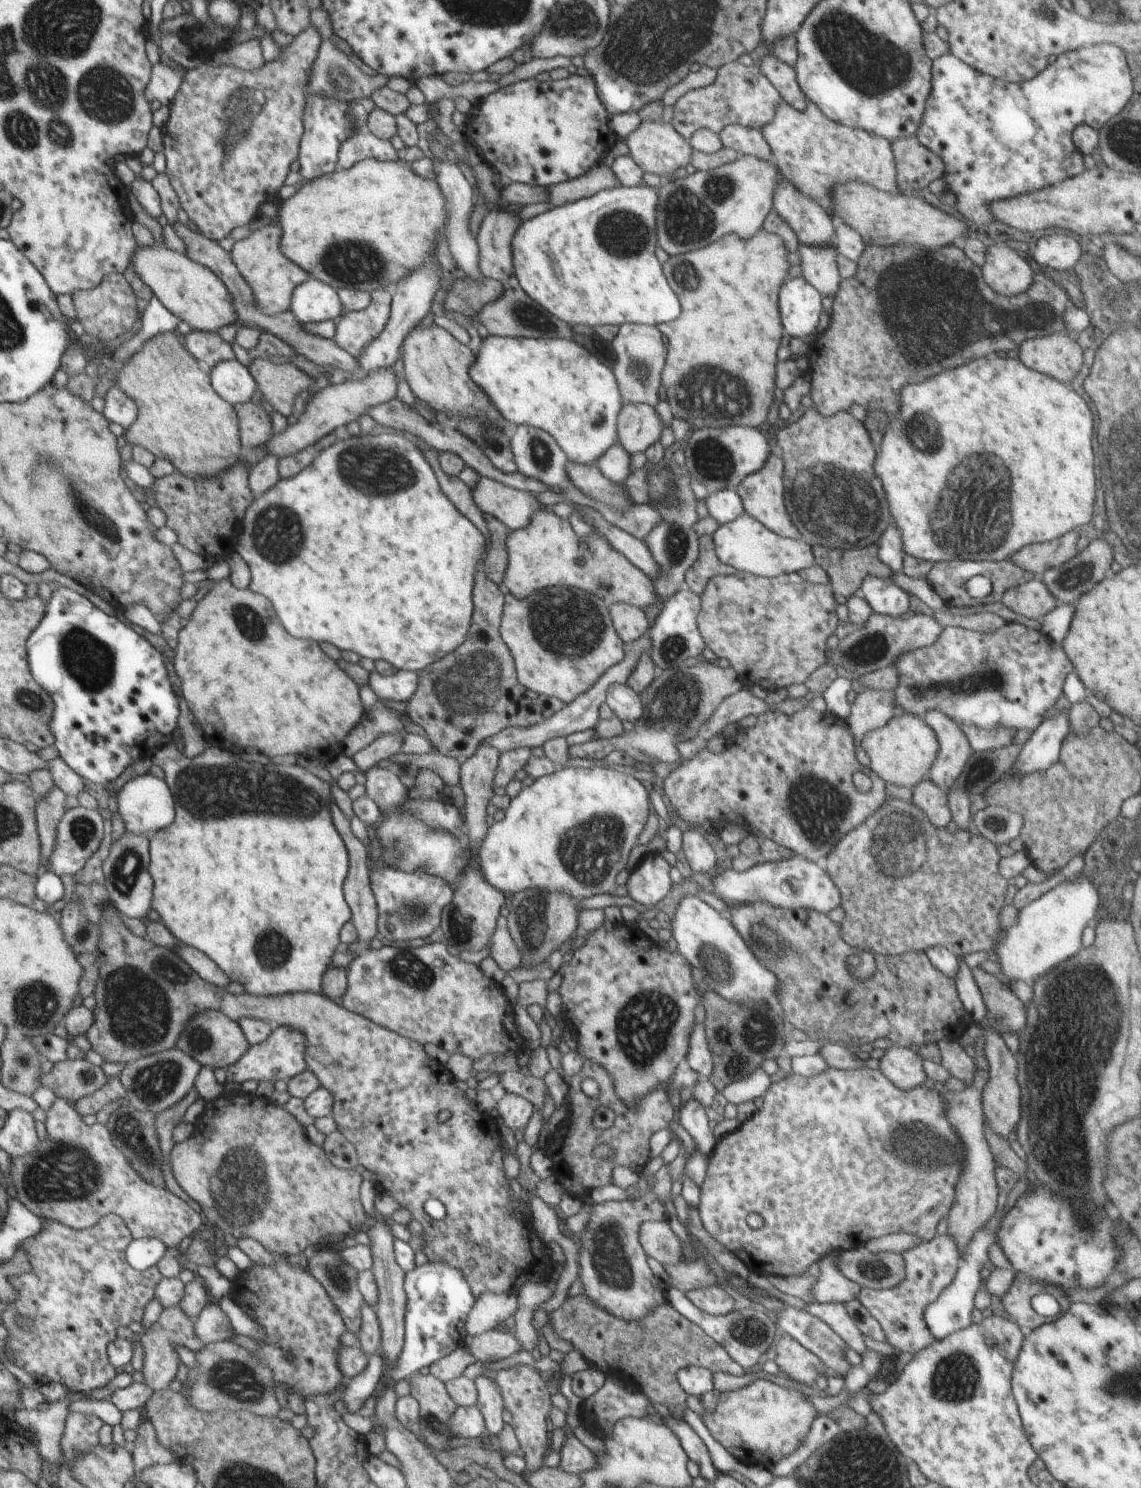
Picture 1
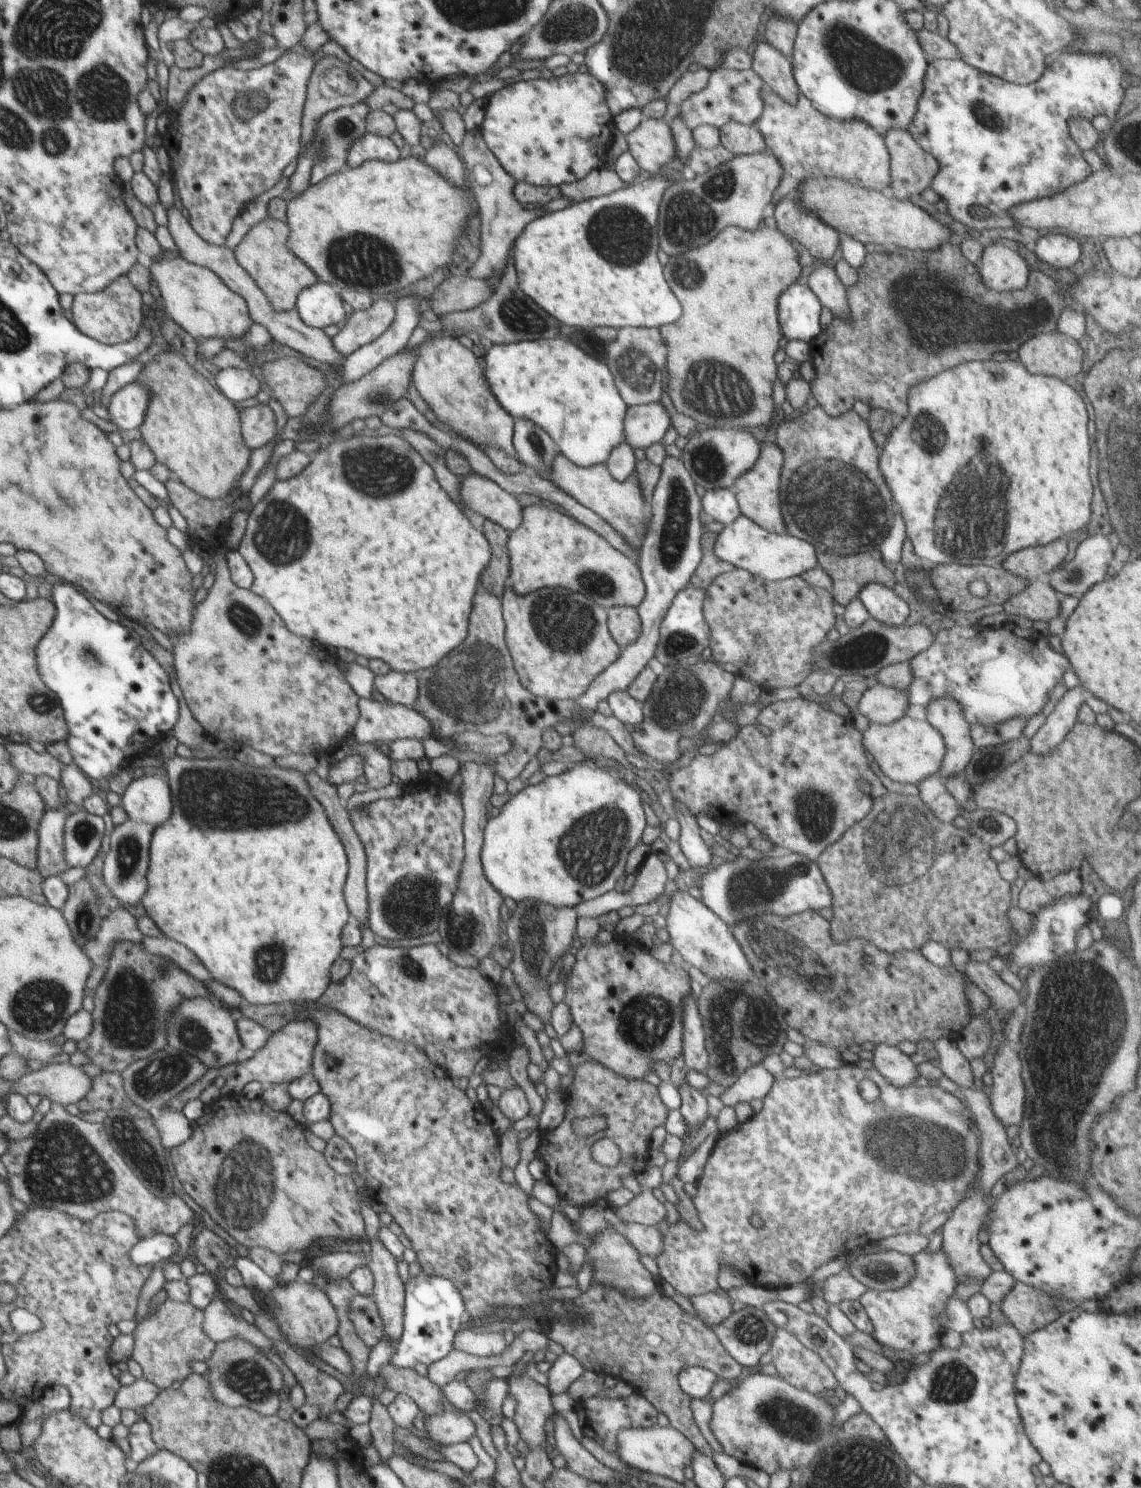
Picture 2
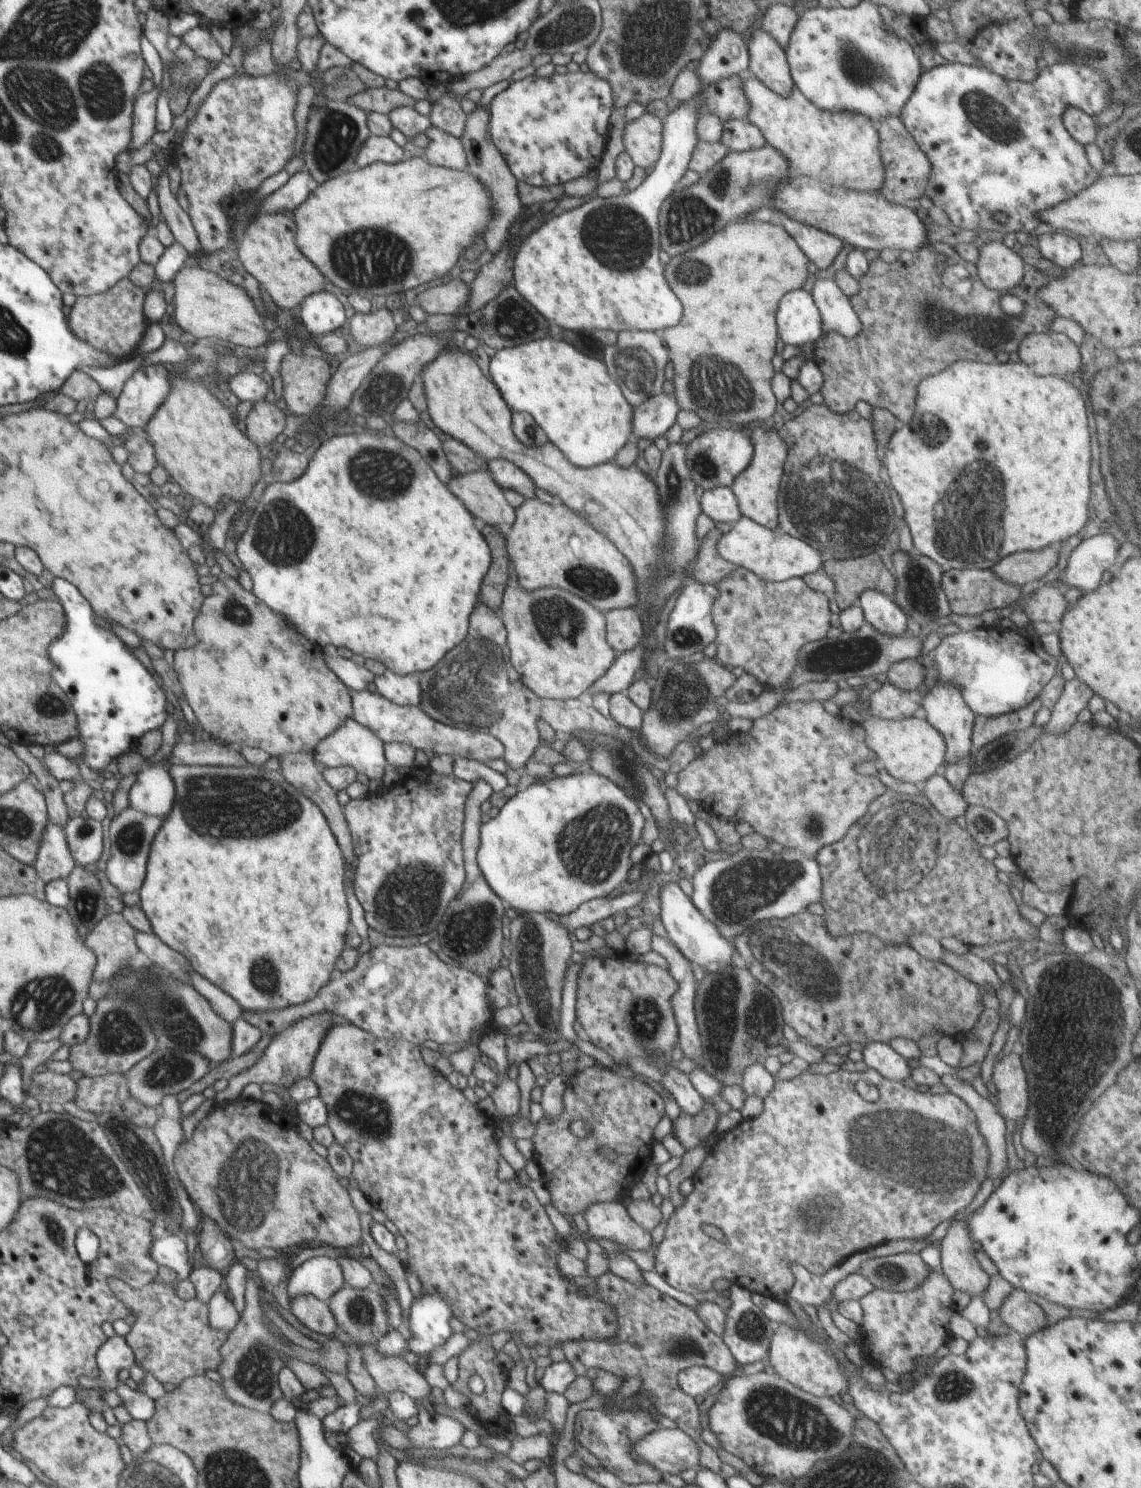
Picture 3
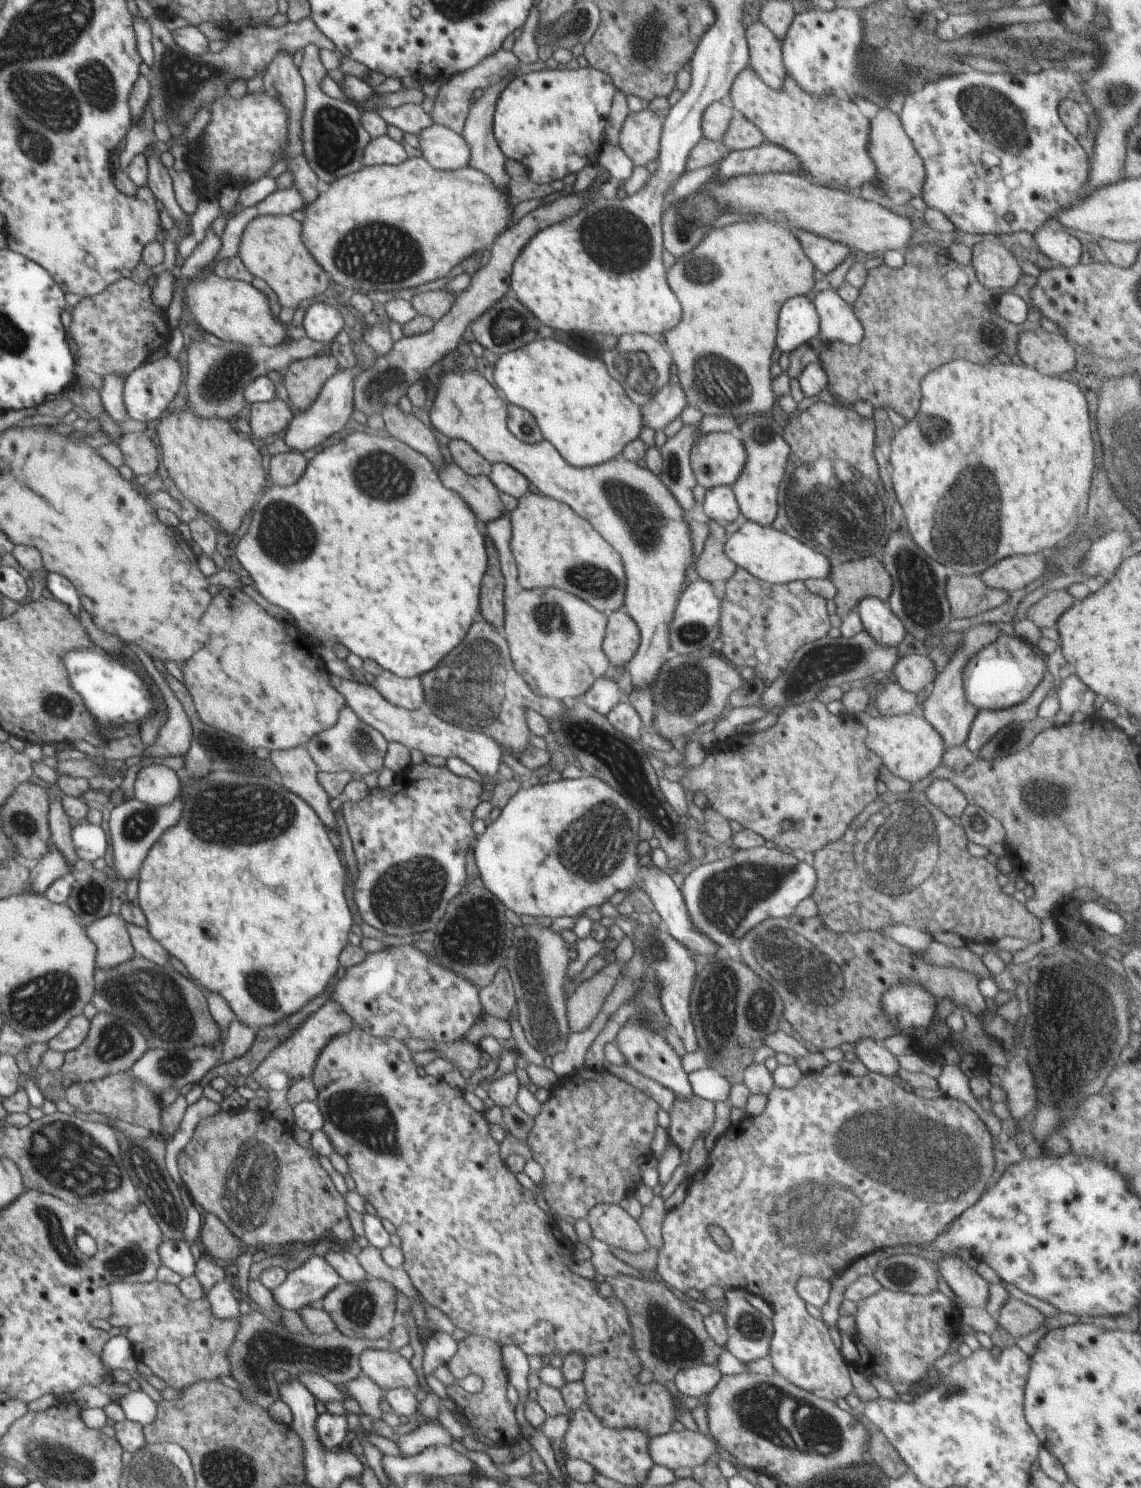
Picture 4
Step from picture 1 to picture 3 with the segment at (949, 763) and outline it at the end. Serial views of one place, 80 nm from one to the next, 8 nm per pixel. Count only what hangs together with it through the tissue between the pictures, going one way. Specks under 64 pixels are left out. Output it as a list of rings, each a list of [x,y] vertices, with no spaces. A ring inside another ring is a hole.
[[[942,683],[935,685],[924,696],[921,704],[927,714],[927,721],[944,737],[946,743],[946,763],[963,759],[972,750],[971,738],[975,712],[966,704],[961,690],[956,685]]]

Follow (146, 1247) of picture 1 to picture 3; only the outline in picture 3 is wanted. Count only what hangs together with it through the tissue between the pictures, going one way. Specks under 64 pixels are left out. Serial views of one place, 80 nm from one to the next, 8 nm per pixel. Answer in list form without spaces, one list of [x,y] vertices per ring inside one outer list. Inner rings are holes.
[[[168,1235],[154,1240],[150,1254],[160,1266],[178,1272],[180,1279],[188,1278],[193,1270],[186,1251],[185,1240],[180,1235]]]

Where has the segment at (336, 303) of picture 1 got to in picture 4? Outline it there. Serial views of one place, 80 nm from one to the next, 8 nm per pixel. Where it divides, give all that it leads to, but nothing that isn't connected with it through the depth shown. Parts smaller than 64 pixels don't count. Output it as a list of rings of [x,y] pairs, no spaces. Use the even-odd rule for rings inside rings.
[[[332,303],[313,304],[306,309],[303,328],[300,333],[306,334],[311,341],[330,345],[344,328],[344,316]]]

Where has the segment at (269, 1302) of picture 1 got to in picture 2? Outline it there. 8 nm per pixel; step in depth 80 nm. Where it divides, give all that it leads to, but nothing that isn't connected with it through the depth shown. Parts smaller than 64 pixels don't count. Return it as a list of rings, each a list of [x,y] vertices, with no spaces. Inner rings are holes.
[[[279,1277],[276,1278],[277,1286],[266,1295],[276,1300],[279,1305],[279,1311],[276,1314],[270,1313],[277,1320],[283,1334],[295,1347],[300,1346],[311,1352],[314,1343],[326,1343],[330,1336],[337,1334],[338,1313],[326,1294],[322,1293],[312,1283],[301,1279],[292,1281],[284,1288],[279,1288],[278,1282]]]

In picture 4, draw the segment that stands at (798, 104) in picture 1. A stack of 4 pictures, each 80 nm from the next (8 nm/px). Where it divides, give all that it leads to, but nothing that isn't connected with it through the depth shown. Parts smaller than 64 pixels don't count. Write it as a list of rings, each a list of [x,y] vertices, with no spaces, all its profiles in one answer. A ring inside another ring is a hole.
[[[754,21],[745,30],[749,46],[749,66],[773,89],[779,89],[788,75],[781,42],[762,22]]]

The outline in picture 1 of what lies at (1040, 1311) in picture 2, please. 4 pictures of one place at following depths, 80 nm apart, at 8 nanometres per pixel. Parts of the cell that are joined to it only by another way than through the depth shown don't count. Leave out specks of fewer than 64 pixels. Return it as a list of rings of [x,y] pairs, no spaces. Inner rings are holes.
[[[1018,1275],[1013,1280],[1008,1292],[1003,1296],[1002,1302],[1005,1306],[1005,1311],[1017,1322],[1021,1330],[1026,1332],[1034,1330],[1044,1323],[1054,1322],[1064,1316],[1070,1306],[1066,1295],[1067,1292],[1064,1292],[1060,1287],[1048,1285],[1032,1277]],[[1039,1292],[1048,1293],[1058,1300],[1058,1304],[1060,1304],[1058,1318],[1040,1316],[1040,1314],[1036,1314],[1033,1311],[1031,1298]]]

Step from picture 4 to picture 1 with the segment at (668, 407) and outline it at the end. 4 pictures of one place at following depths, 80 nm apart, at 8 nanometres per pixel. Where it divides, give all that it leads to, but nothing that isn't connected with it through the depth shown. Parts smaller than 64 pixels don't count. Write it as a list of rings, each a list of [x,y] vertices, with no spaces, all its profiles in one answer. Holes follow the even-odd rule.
[[[624,403],[618,415],[617,431],[619,442],[630,454],[644,452],[659,440],[664,428],[656,409],[646,403]]]

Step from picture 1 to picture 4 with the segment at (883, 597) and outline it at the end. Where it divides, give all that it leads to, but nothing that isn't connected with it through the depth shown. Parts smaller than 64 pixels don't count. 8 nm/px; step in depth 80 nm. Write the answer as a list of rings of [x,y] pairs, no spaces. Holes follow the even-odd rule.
[[[866,597],[856,608],[863,630],[884,648],[897,648],[906,638],[903,622],[879,598]]]

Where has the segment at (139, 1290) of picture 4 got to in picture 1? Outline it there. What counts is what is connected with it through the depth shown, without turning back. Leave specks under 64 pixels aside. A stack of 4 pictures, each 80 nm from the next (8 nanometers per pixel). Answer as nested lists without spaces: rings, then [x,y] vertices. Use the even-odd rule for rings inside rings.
[[[180,1304],[164,1307],[158,1320],[141,1336],[144,1350],[143,1368],[141,1374],[145,1383],[155,1391],[161,1391],[175,1385],[175,1379],[184,1370],[179,1366],[178,1352],[175,1346],[184,1346],[198,1354],[205,1346],[205,1342],[195,1333],[196,1318],[189,1317]]]

